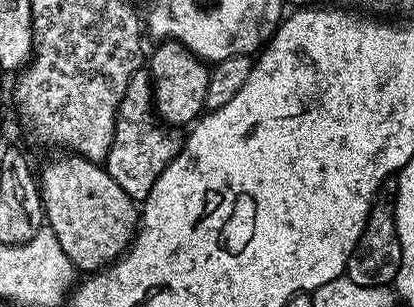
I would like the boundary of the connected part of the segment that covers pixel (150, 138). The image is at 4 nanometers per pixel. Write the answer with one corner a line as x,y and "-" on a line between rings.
140,69
132,73
132,81
128,81
128,89
124,89
124,97
118,106
114,136
104,160
105,169
112,181
116,181
116,185
120,185
120,189
124,189
130,199
146,199
148,193
152,193
152,185
160,173
164,173
164,169
177,157
180,139
170,131
173,130
169,126
156,122
149,70

